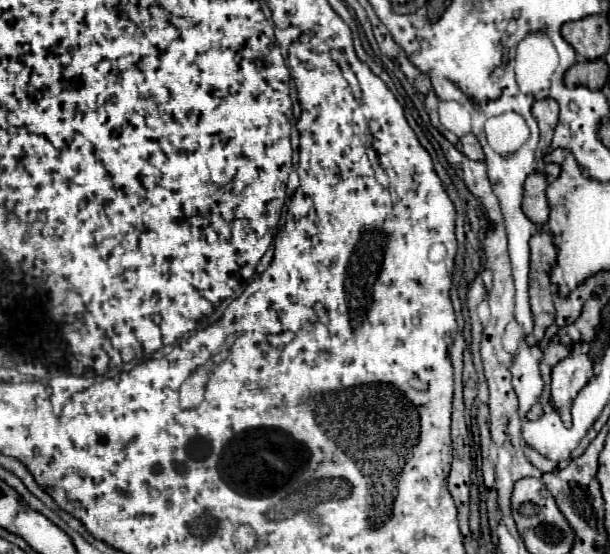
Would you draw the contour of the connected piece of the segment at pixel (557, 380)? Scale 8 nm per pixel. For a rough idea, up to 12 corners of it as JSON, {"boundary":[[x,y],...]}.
{"boundary":[[574,344],[552,368],[552,402],[566,428],[572,402],[592,376]]}

